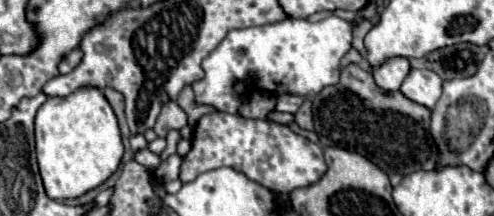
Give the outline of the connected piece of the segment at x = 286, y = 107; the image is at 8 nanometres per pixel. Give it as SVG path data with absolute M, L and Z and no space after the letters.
M280 95L280 97L278 97L276 111L282 111L282 113L296 113L300 105L302 105L302 97L298 97L298 95Z

